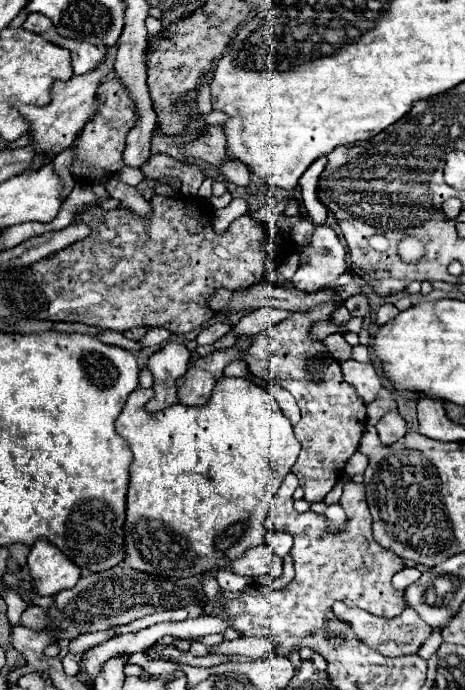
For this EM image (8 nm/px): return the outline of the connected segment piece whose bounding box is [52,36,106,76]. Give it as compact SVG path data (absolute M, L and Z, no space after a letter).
M54 36L52 42L70 50L70 54L72 54L72 68L74 68L74 74L76 76L86 74L86 72L92 72L106 58L104 52L100 48L92 46L90 42L70 40L70 38L62 38L62 36Z

